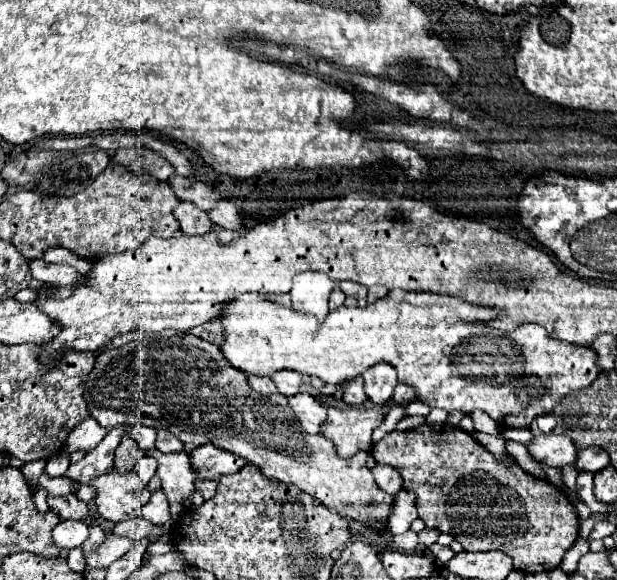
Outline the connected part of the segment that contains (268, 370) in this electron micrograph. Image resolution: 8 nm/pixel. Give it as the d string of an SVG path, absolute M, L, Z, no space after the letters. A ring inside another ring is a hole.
M395 289L391 291L385 299L373 303L373 305L367 305L365 309L359 309L359 307L339 307L335 309L333 313L327 315L325 321L317 321L313 319L313 315L301 315L293 309L287 309L287 307L281 307L277 303L271 303L271 301L263 301L263 299L257 299L255 295L243 295L241 299L237 299L237 303L229 303L229 307L225 307L225 315L219 319L219 323L225 327L225 343L221 347L223 355L229 359L229 363L233 367L237 367L239 371L243 371L245 375L273 375L275 371L281 371L281 369L291 369L291 371L297 371L301 375L315 375L319 377L321 381L325 383L345 383L357 375L361 375L363 371L367 371L369 367L377 365L379 361L385 361L389 365L393 365L397 369L397 377L399 377L399 383L405 383L405 385L411 385L419 397L419 401L427 403L429 407L439 407L439 409L445 409L449 413L453 411L463 411L463 413L471 413L473 409L481 409L485 413L489 413L489 417L499 423L501 427L529 427L529 423L537 417L537 415L543 415L545 411L551 411L561 397L565 397L569 391L577 391L577 389L585 389L589 387L589 383L593 383L599 375L599 367L597 367L597 353L591 349L591 347L581 347L581 345L571 345L571 343L561 343L561 341L551 341L547 339L547 335L541 335L541 333L531 333L527 335L527 331L513 331L513 333L505 333L505 331L497 331L493 327L487 327L487 325L479 325L479 323L471 323L469 317L465 315L467 311L471 311L471 303L465 303L457 297L449 297L449 295L433 295L433 293L405 293L401 289ZM529 337L533 337L533 359L529 359L531 355L527 355L527 347L529 347ZM487 363L513 363L513 365L527 365L527 375L519 375L519 373L507 373L507 375L461 375L461 371L457 371L457 367L461 365L487 365Z

